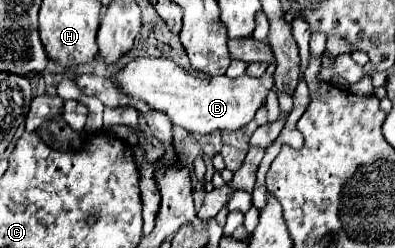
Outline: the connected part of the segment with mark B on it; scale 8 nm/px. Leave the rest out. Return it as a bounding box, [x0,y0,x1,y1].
[113,57,273,135]

